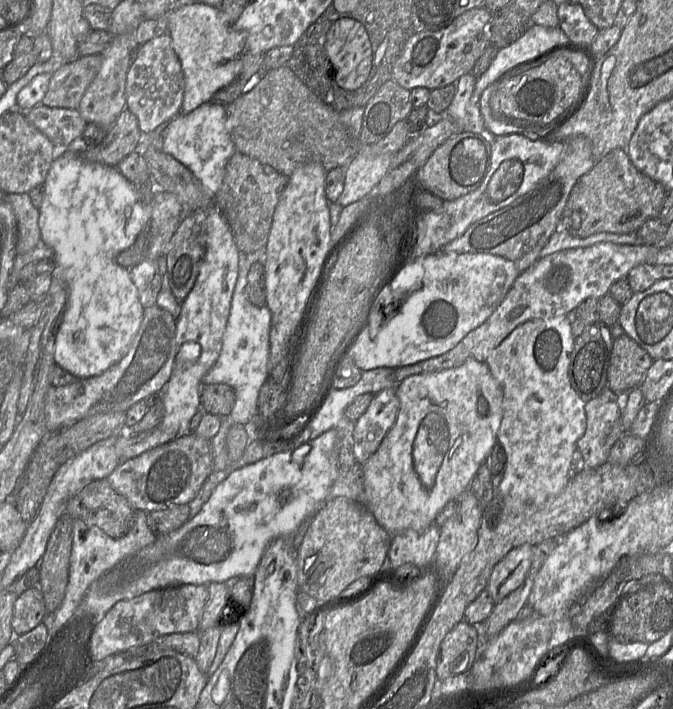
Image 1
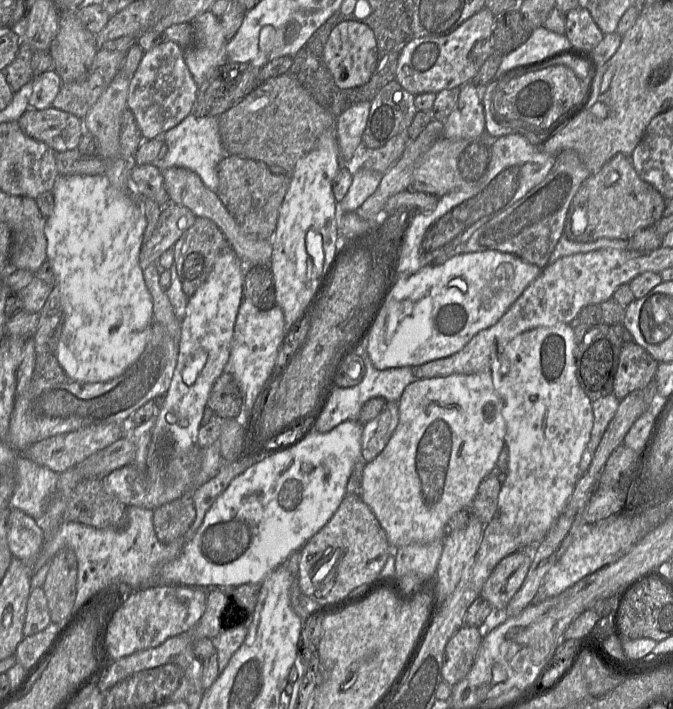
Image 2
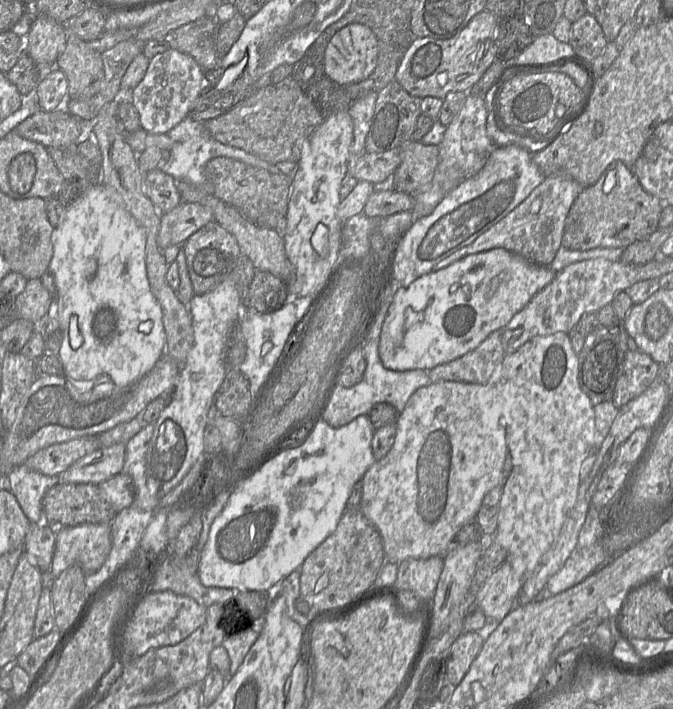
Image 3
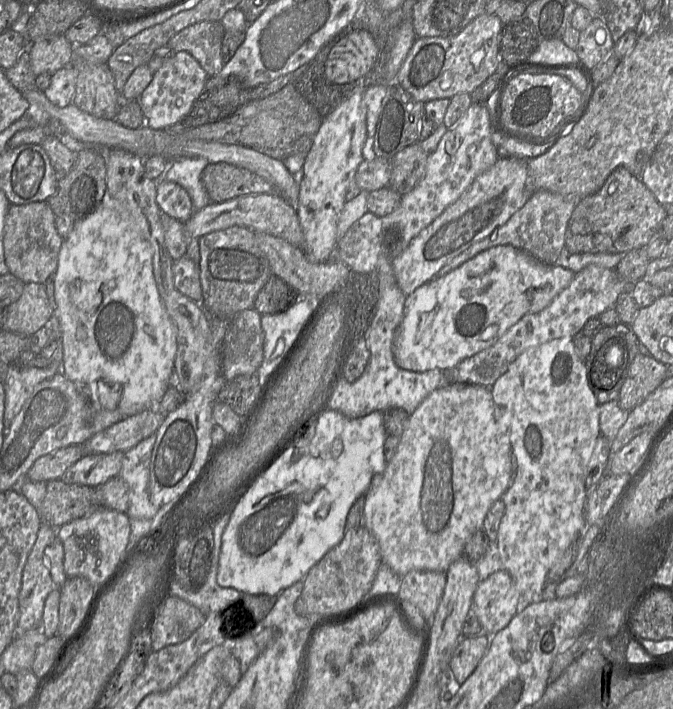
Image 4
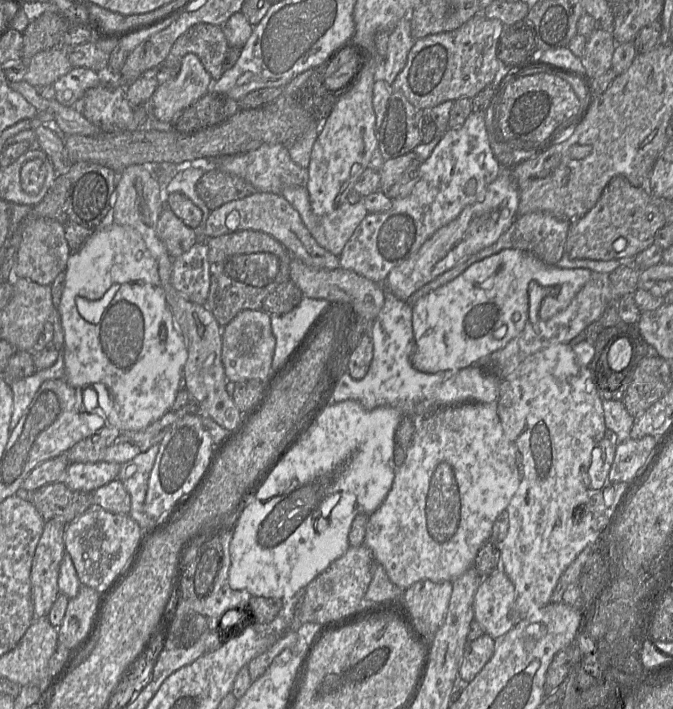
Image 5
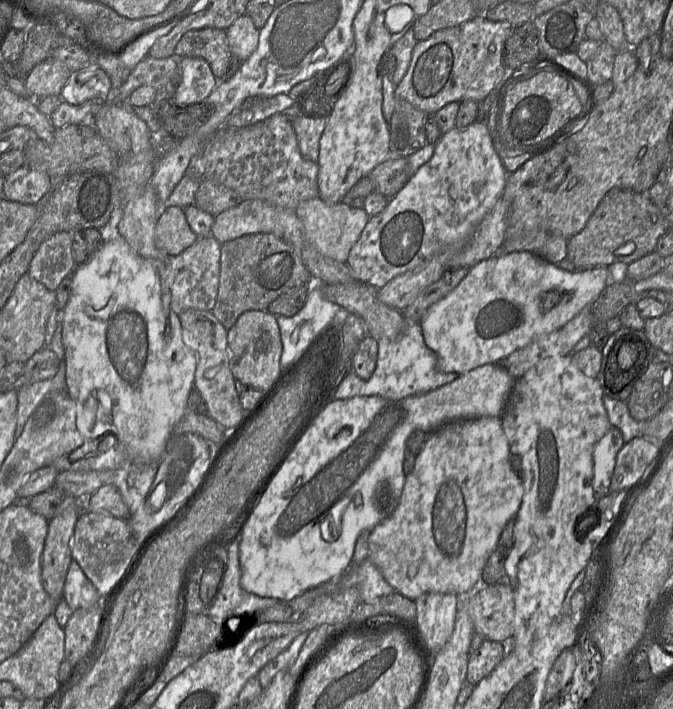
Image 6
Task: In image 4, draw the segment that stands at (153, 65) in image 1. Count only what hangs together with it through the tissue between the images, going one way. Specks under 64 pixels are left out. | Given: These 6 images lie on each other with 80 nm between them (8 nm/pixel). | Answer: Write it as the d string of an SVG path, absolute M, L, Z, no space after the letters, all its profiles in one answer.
M174 52L153 74L152 81L138 98L145 117L145 125L154 130L165 130L181 123L205 90L208 78L210 76L188 52Z

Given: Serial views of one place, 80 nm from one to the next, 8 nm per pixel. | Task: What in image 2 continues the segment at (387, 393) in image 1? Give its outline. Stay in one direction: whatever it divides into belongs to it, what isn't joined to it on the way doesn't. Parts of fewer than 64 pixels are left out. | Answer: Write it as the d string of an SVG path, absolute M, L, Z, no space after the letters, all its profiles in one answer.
M387 401L374 419L363 424L361 436L362 460L370 462L385 448L399 421L398 403Z

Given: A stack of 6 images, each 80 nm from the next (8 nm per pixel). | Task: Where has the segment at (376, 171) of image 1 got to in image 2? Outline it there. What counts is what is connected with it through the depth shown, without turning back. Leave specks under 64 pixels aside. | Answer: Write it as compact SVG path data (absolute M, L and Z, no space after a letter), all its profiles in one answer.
M359 168L352 175L352 183L339 202L339 206L345 212L356 212L365 200L374 193L382 178L382 174L366 169Z

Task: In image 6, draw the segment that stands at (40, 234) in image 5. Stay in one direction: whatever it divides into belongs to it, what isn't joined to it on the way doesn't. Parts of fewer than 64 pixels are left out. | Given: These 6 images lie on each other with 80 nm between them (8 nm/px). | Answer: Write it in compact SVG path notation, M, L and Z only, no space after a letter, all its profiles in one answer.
M58 232L42 242L28 268L28 275L53 292L76 267L72 233Z

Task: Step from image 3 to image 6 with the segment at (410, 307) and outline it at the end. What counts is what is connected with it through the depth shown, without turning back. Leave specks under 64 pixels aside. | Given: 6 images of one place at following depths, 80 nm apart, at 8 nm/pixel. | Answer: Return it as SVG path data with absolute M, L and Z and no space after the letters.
M499 253L470 268L462 281L443 299L433 304L419 321L426 346L437 357L440 372L461 375L486 364L500 364L511 353L524 348L539 336L563 327L582 309L592 305L608 285L627 278L624 263L568 272L536 253Z

